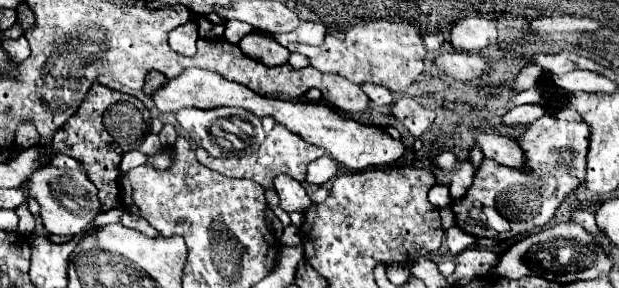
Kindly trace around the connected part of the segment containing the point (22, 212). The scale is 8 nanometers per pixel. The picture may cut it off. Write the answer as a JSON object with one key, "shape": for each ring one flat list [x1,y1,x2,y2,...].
{"shape":[[27,202,17,210,17,214,21,216,21,220,19,220,19,232,33,232,33,228,35,228,35,218,33,218,33,214,27,210]]}

